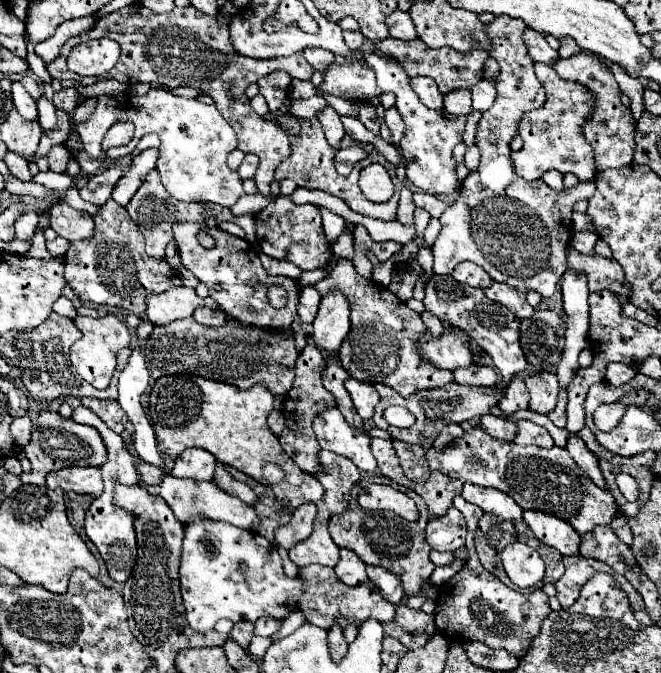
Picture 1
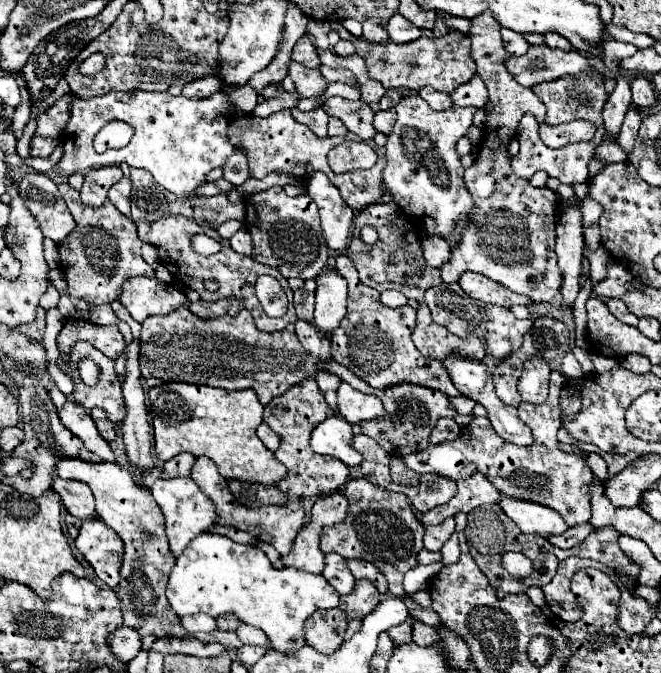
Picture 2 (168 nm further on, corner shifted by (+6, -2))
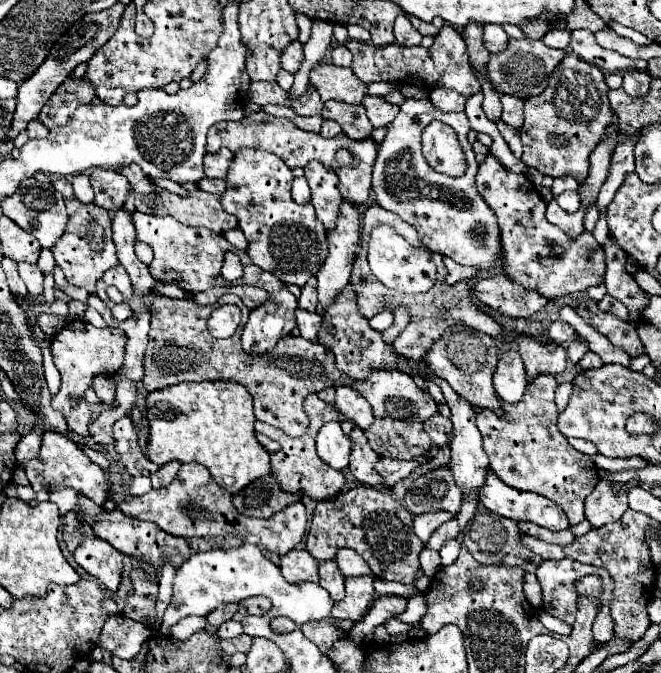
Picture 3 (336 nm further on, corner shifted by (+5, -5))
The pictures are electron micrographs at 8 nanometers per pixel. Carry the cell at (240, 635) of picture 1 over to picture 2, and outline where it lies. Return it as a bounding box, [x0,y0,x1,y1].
[216,615,240,631]

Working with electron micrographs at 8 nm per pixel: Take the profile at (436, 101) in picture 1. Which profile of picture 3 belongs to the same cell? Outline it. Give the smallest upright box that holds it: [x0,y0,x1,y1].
[431,88,465,112]

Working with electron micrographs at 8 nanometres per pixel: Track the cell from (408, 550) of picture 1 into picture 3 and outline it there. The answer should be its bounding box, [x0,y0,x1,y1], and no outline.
[307,486,425,584]

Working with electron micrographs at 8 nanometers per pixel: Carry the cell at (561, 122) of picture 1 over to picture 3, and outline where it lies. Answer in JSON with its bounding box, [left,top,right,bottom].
[519,54,615,184]

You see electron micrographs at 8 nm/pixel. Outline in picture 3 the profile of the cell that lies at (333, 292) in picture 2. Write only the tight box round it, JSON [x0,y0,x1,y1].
[317,202,361,310]

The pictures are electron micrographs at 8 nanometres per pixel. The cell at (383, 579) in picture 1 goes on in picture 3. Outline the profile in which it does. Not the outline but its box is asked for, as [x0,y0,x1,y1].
[335,548,373,576]

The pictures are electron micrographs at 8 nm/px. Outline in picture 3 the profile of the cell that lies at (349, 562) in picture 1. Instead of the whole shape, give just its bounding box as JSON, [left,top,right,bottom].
[319,560,345,602]

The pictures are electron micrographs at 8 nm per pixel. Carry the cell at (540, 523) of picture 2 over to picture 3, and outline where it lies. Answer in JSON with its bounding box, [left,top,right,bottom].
[479,470,569,530]

